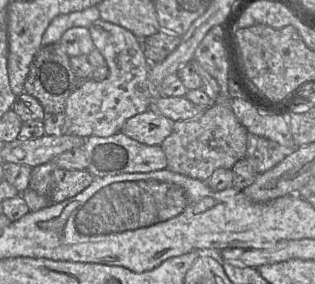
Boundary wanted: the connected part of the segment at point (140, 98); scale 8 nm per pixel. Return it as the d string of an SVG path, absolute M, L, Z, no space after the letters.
M100 18L93 22L88 30L95 48L105 58L106 65L109 68L109 75L102 81L95 81L91 78L81 81L81 85L66 100L64 113L69 120L69 134L84 138L91 136L108 137L121 132L123 125L129 118L150 108L152 91L148 72L151 63L144 53L141 39L128 29Z

